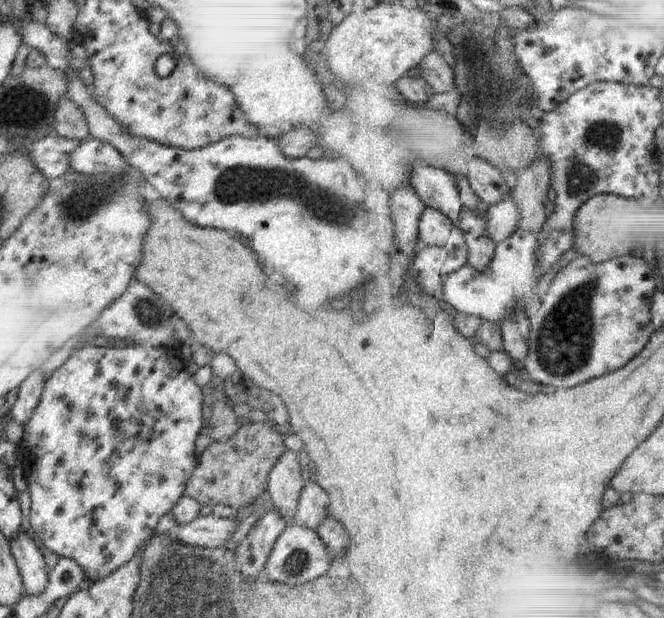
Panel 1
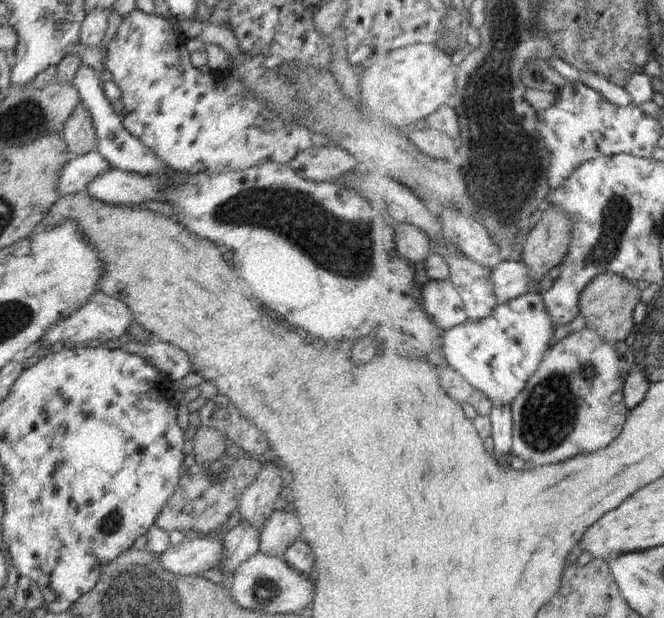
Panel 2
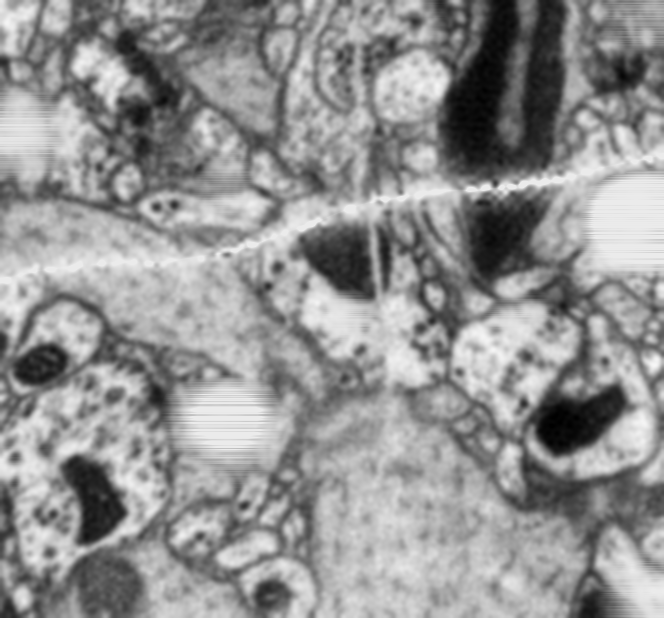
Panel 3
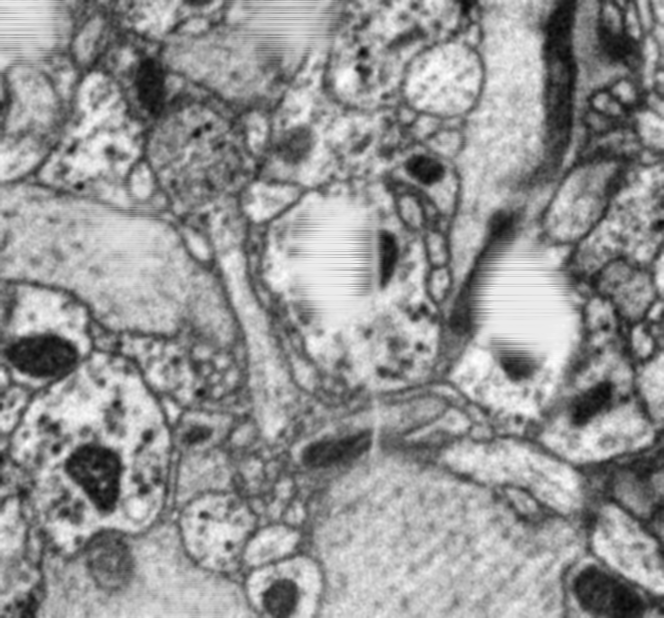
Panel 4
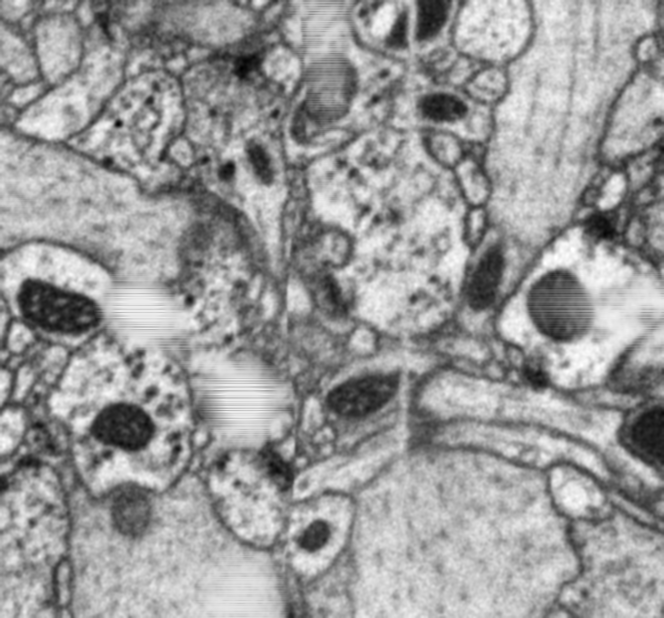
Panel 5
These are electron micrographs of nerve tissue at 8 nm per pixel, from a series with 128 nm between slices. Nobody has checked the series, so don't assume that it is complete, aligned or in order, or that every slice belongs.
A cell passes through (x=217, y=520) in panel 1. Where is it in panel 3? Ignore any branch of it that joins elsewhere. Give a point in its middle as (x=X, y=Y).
(x=259, y=543)

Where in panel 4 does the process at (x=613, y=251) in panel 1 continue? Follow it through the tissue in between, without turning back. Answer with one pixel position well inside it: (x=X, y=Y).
(x=634, y=289)

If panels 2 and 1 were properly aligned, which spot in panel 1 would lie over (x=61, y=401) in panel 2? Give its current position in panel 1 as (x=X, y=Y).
(x=87, y=401)

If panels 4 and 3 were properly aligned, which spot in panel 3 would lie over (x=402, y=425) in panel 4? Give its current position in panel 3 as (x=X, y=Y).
(x=414, y=425)

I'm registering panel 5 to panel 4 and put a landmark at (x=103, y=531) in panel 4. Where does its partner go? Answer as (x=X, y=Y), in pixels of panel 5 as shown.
(x=131, y=494)

